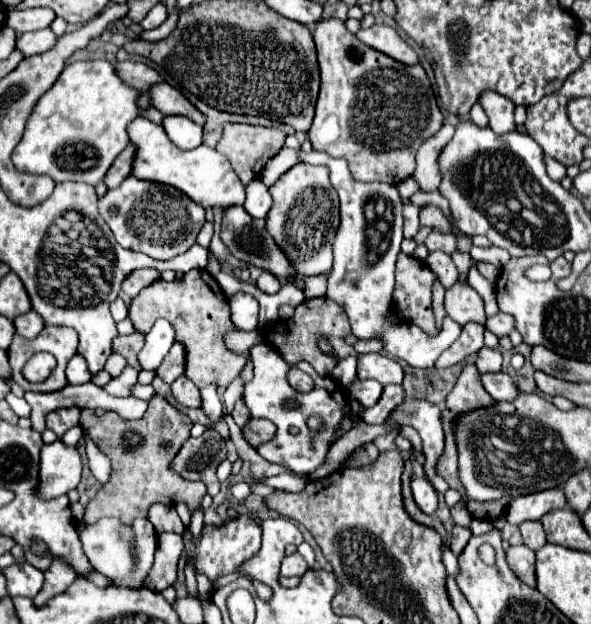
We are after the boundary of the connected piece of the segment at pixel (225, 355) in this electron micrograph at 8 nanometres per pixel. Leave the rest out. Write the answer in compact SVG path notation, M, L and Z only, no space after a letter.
M192 269L182 281L154 281L150 287L142 289L138 297L130 303L130 319L142 335L146 335L156 319L168 319L176 329L176 339L186 343L186 375L196 383L196 387L206 387L210 383L228 387L232 379L244 369L246 357L234 355L224 347L224 333L234 329L230 321L230 307L226 295L208 273L208 283L202 269Z

